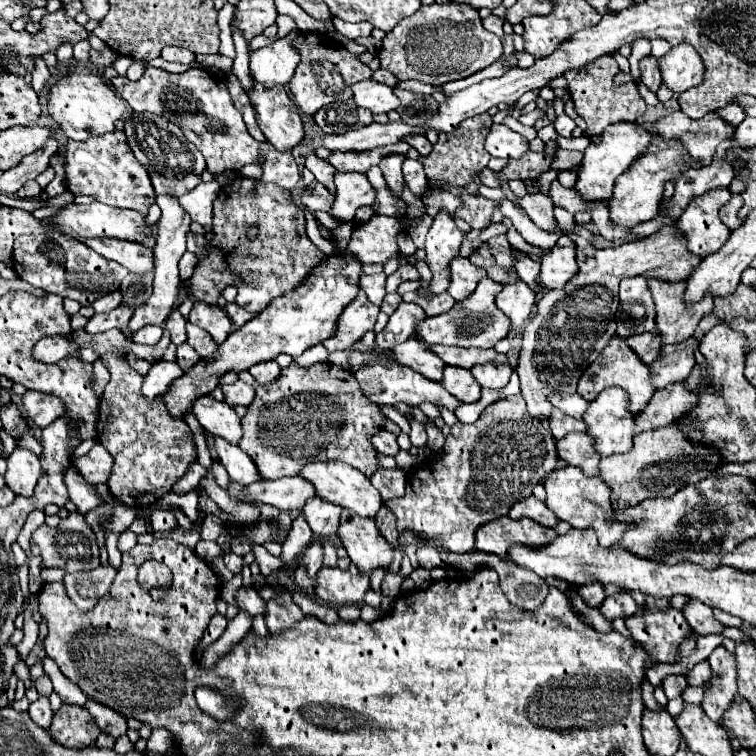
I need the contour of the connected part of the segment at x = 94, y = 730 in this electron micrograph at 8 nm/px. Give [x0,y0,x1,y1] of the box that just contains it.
[48,703,100,747]

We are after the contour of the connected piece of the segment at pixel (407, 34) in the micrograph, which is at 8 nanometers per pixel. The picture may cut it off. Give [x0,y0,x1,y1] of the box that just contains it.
[378,1,502,85]

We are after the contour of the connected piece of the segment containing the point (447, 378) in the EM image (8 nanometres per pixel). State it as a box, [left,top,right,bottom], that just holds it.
[442,365,480,403]

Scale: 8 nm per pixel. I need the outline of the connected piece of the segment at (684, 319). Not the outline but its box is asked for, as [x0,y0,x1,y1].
[648,279,714,345]

